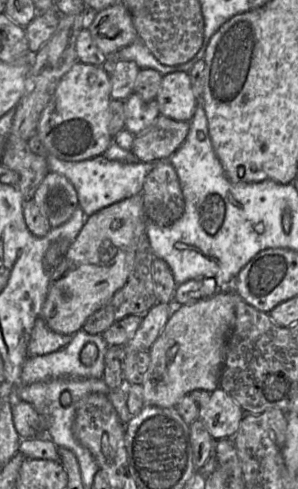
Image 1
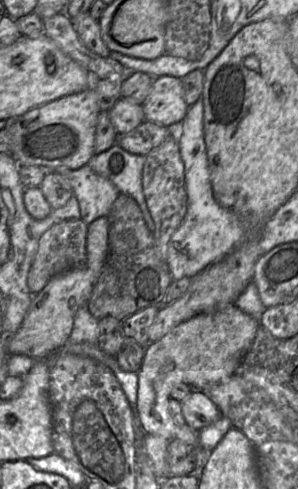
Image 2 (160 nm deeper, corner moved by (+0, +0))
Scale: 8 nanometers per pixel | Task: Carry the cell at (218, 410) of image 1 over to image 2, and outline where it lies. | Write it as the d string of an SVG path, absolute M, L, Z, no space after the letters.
M194 390L180 402L186 424L198 431L222 416L218 406L201 390Z

